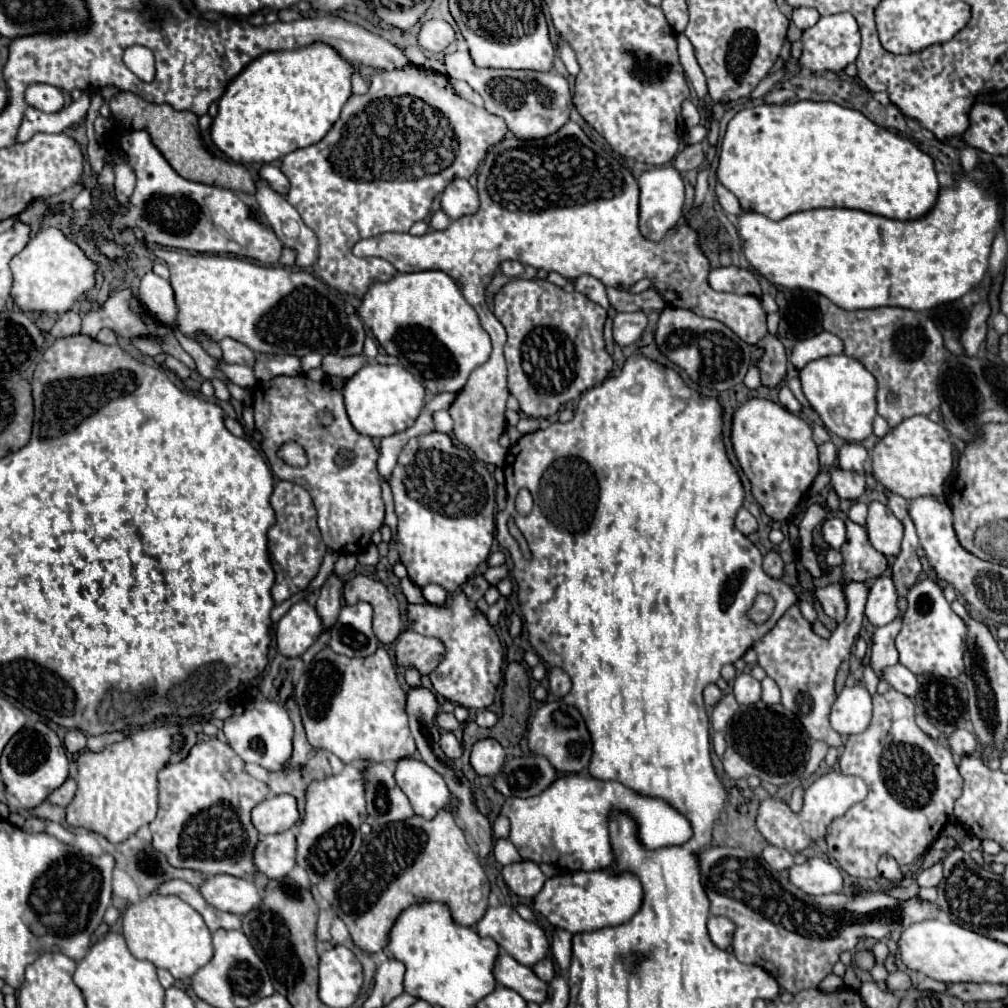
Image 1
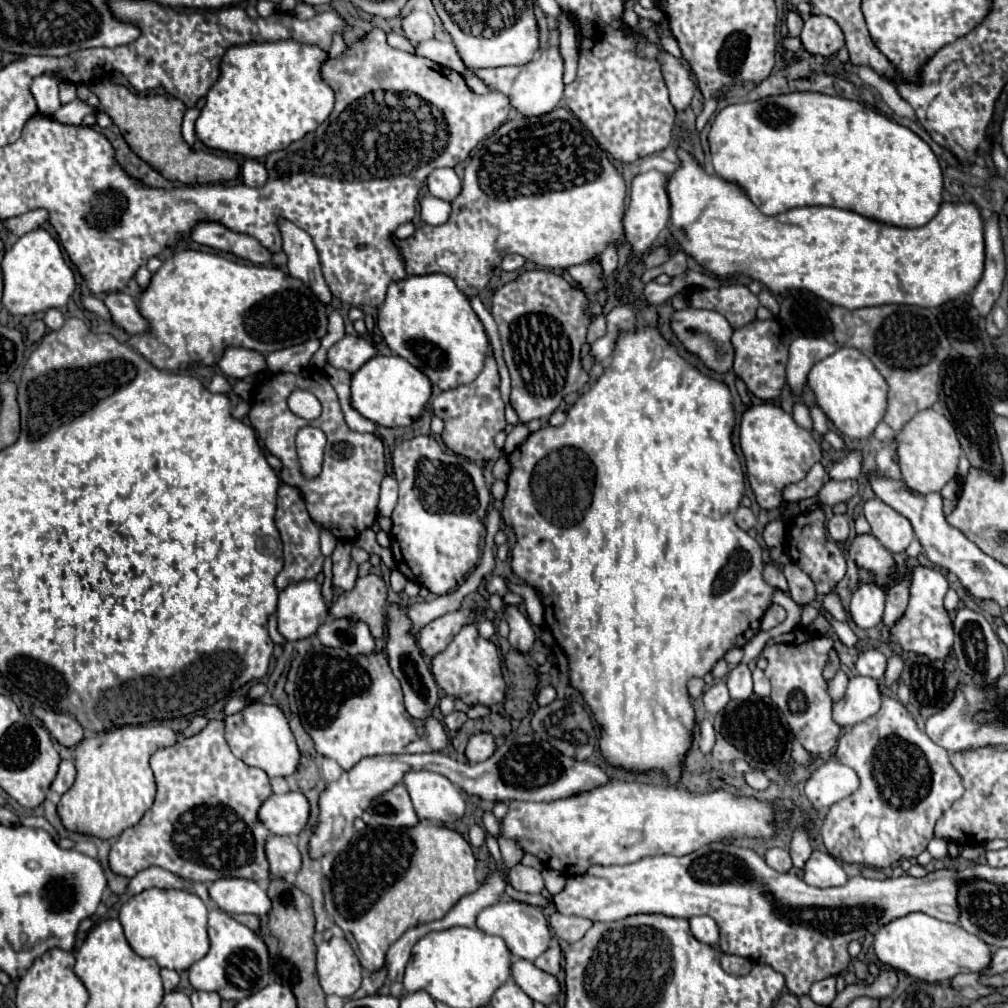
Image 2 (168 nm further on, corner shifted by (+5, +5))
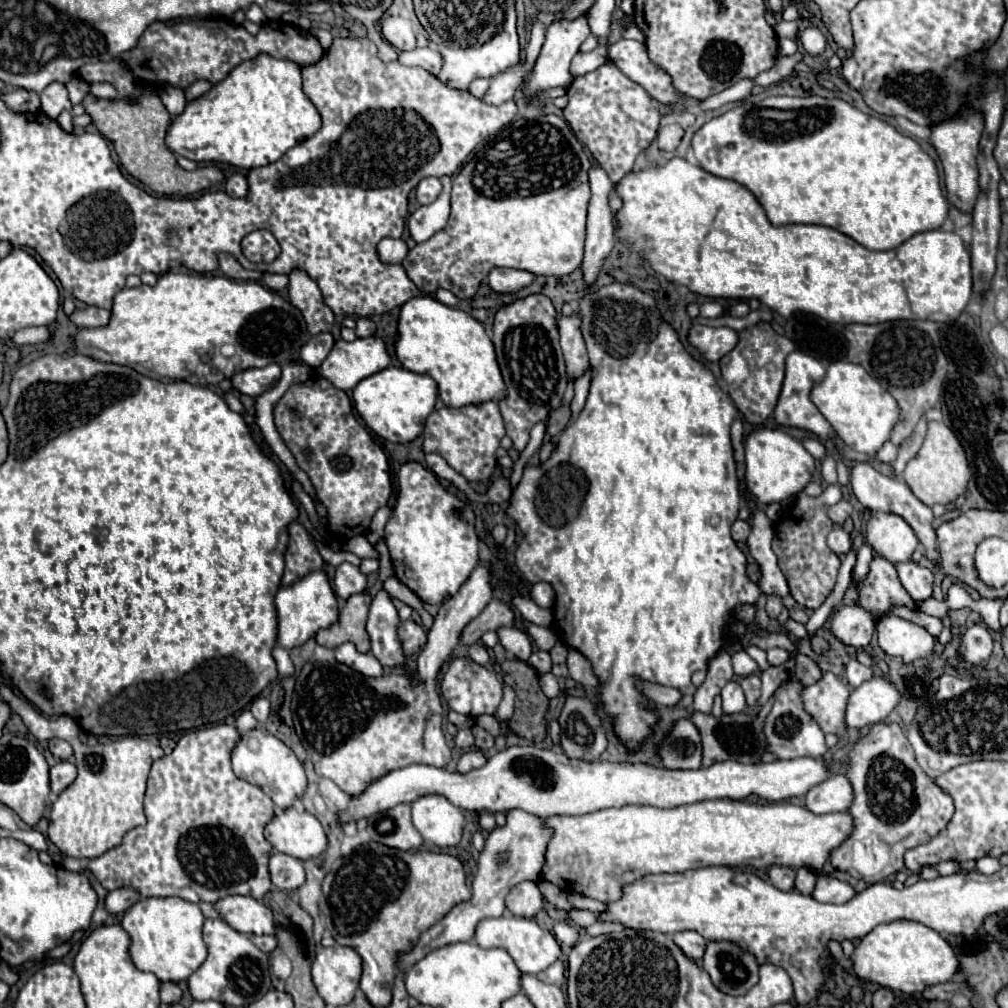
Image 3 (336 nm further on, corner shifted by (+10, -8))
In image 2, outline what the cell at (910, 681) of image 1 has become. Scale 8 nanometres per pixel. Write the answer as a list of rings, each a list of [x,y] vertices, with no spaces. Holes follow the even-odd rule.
[[[874,648],[860,654],[860,658],[856,662],[856,670],[860,672],[860,676],[870,676],[876,680],[884,678],[886,666],[888,666],[888,658],[880,650],[874,650]]]

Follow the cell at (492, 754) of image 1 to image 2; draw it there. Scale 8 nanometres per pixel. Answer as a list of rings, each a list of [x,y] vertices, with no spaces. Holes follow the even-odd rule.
[[[476,734],[468,740],[468,746],[466,746],[466,758],[468,762],[484,762],[488,760],[496,750],[496,744],[494,744],[494,738],[492,734]]]

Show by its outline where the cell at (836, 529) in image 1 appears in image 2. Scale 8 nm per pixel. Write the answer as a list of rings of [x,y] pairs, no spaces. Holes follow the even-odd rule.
[[[834,514],[834,516],[826,522],[826,528],[828,528],[830,536],[832,536],[836,542],[844,542],[844,540],[848,540],[850,526],[848,526],[846,516],[842,516],[842,514]]]

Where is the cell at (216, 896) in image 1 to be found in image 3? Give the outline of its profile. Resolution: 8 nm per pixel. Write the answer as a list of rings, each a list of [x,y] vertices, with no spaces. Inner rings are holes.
[[[225,897],[215,903],[217,911],[223,915],[223,919],[239,933],[245,935],[273,935],[275,923],[273,913],[269,907],[265,907],[261,901],[253,897]]]

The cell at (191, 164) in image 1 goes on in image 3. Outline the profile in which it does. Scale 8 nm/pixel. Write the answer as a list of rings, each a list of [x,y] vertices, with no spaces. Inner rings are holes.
[[[147,85],[141,89],[141,95],[133,103],[133,107],[131,103],[125,103],[125,101],[97,99],[91,93],[83,99],[83,107],[91,115],[97,131],[113,143],[121,159],[121,165],[127,169],[127,173],[139,179],[151,191],[159,195],[191,195],[223,181],[223,173],[215,165],[199,167],[195,171],[185,171],[177,165],[175,155],[165,145],[165,133],[171,125],[171,115],[167,113],[153,85]]]

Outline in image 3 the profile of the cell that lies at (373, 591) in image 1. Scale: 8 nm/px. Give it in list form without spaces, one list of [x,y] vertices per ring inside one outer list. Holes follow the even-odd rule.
[[[367,593],[351,595],[341,609],[339,621],[329,629],[319,629],[315,641],[329,649],[339,647],[339,643],[351,641],[355,643],[359,653],[369,653],[369,637],[365,631],[369,605],[371,605],[371,597]]]

